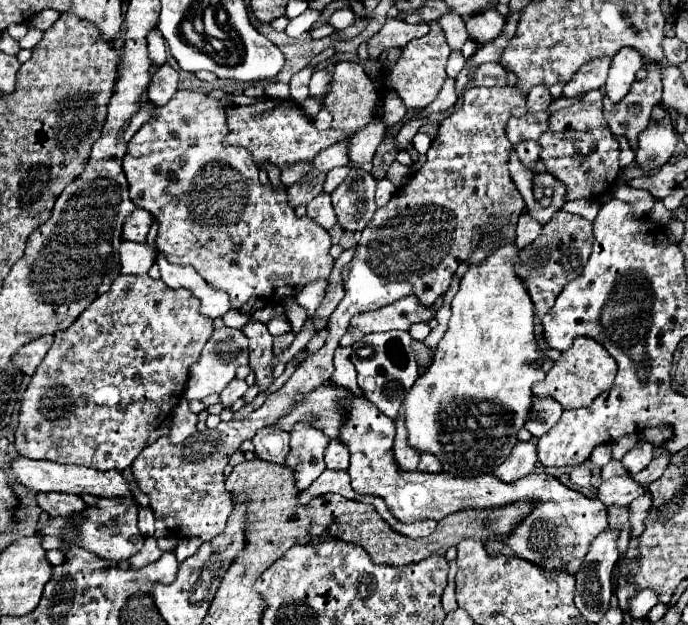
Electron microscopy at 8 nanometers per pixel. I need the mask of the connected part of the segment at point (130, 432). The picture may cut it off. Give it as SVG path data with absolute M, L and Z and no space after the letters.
M119 275L113 281L113 287L107 293L99 295L69 329L55 333L55 341L51 349L47 351L43 363L37 367L35 375L31 377L25 397L21 401L21 415L19 415L19 425L15 431L15 449L19 451L19 455L29 457L29 459L43 459L43 461L53 461L61 465L83 465L83 467L91 467L97 471L109 471L109 469L123 471L143 451L149 435L169 421L173 409L183 399L185 383L189 377L189 367L201 357L201 351L205 343L209 341L211 333L213 333L213 319L199 313L199 303L189 291L169 289L165 287L163 281L155 281L149 275L141 275L141 277Z

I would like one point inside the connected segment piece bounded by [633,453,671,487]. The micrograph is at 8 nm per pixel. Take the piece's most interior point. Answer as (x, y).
(655, 469)

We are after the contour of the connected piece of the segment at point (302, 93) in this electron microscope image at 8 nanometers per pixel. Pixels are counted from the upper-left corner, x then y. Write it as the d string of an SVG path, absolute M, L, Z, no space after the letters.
M308 65L296 73L290 83L290 97L301 104L309 96L309 81L315 72L315 67Z

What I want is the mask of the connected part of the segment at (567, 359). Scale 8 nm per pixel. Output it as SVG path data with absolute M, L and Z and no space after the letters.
M577 337L571 349L561 353L561 357L553 363L545 379L541 383L535 383L531 391L535 397L555 399L557 403L561 403L563 409L579 409L591 405L597 395L607 391L615 381L615 373L617 373L617 363L605 351L605 347L601 347L597 341L589 337Z

